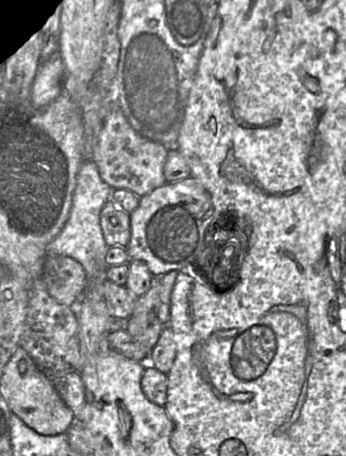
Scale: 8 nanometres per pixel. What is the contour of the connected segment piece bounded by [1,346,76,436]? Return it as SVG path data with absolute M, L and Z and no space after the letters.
M20 346L3 369L1 393L11 413L38 434L45 436L62 434L76 422L72 411L63 402L54 386Z

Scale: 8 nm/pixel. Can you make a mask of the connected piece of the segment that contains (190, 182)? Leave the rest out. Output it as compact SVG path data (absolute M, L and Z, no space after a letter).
M189 175L180 181L166 182L140 197L139 205L130 213L131 238L126 247L130 260L145 262L154 277L173 270L190 270L212 219L211 197L196 179Z

